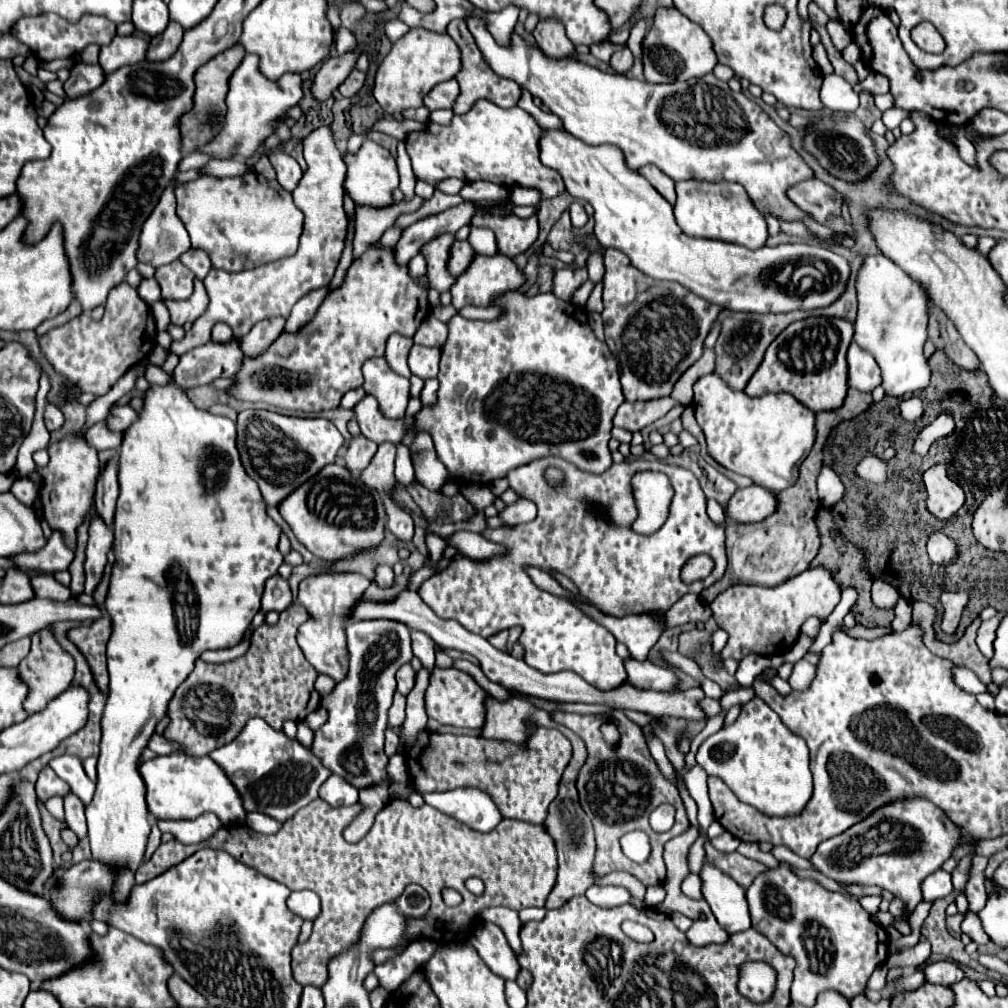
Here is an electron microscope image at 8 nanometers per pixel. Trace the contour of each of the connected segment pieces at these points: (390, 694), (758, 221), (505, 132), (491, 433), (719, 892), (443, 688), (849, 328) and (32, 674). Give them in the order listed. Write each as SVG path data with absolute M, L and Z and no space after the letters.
M370 620L350 622L346 628L350 670L346 680L338 682L334 690L322 698L320 706L328 710L328 722L316 730L312 750L322 758L324 766L358 790L370 788L388 780L388 756L384 754L384 732L388 728L388 708L396 692L396 670L410 662L410 632L400 622Z
M686 180L686 182L676 184L676 194L678 194L678 200L674 204L674 216L676 216L678 226L688 236L742 244L746 248L764 246L768 238L764 214L756 210L756 206L750 202L750 196L746 194L742 186L734 182Z
M476 102L470 112L462 116L454 116L450 124L428 124L426 130L416 130L406 136L406 150L412 160L412 170L418 180L424 180L428 184L438 184L444 178L460 178L464 182L476 182L476 180L488 180L504 188L536 188L542 196L542 200L550 200L564 192L564 182L554 174L554 170L542 166L538 158L538 134L542 128L534 122L534 118L524 112L522 108L514 106L514 110L502 110L500 106L494 106L492 102Z
M552 292L548 294L536 294L536 296L526 296L526 294L506 294L506 298L500 298L496 302L498 306L506 306L506 314L498 318L496 322L474 322L466 320L460 314L456 314L450 324L448 324L448 340L442 348L442 360L440 360L440 372L438 372L438 402L436 406L424 408L416 418L416 428L418 430L428 430L434 438L436 454L438 460L448 468L448 472L458 478L458 480L468 480L468 482L480 482L480 484L490 484L496 478L504 478L508 470L518 468L522 464L528 464L536 458L544 456L560 456L568 462L572 462L576 468L592 472L592 474L602 474L612 466L612 456L608 450L608 440L610 440L610 430L612 430L612 418L618 410L618 406L624 402L622 390L620 390L620 380L618 380L618 366L614 362L614 356L610 354L606 342L598 340L594 336L594 330L588 324L588 318L580 310L580 320L576 314L574 304L564 302L556 298Z
M704 862L700 880L702 880L702 896L708 902L718 924L728 934L748 930L750 912L744 898L744 888L710 862Z
M434 668L430 678L430 686L426 690L426 714L440 724L460 726L460 728L482 728L486 708L484 708L486 692L466 674L456 668Z
M808 318L790 324L766 350L764 362L746 386L746 394L762 396L770 392L790 392L810 410L836 410L848 392L846 352L854 326L844 318Z
M46 626L44 630L40 630L32 636L30 654L18 664L16 670L18 670L20 680L28 686L28 696L26 696L22 706L28 714L34 714L34 712L40 712L52 698L56 698L58 694L62 694L64 690L70 688L76 664L74 664L74 658L58 644L52 628Z

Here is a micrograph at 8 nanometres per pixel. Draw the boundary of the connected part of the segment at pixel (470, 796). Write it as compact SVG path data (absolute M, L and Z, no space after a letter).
M456 788L440 794L422 794L422 798L432 808L468 824L478 832L490 832L502 820L492 798L476 788Z

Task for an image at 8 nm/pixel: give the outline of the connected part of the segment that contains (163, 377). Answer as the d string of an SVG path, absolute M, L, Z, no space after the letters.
M150 366L150 368L145 372L145 378L148 378L150 384L156 384L156 386L162 386L162 384L166 386L166 384L170 382L168 374L164 374L158 366Z

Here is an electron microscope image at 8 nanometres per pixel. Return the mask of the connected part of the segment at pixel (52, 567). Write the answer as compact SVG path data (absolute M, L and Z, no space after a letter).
M54 530L42 554L22 554L22 558L12 558L12 562L18 564L20 568L42 570L42 572L54 574L58 570L68 570L72 558L74 558L74 550L66 544L64 534L60 530Z

